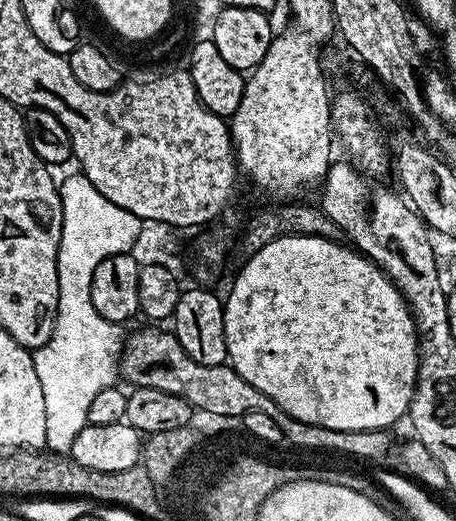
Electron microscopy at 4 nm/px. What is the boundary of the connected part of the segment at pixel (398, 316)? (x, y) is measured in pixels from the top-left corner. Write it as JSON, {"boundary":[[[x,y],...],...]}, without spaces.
{"boundary":[[[282,236],[278,240],[269,241],[254,256],[242,263],[242,272],[234,279],[230,287],[230,296],[224,299],[224,333],[226,334],[226,357],[229,366],[233,367],[248,385],[256,385],[260,393],[264,393],[284,413],[296,417],[305,423],[311,423],[324,429],[337,431],[385,431],[393,428],[398,418],[405,416],[410,409],[414,396],[414,386],[418,380],[418,334],[414,318],[410,316],[410,307],[399,293],[388,276],[366,258],[361,251],[345,242],[324,240],[316,236]]]}

